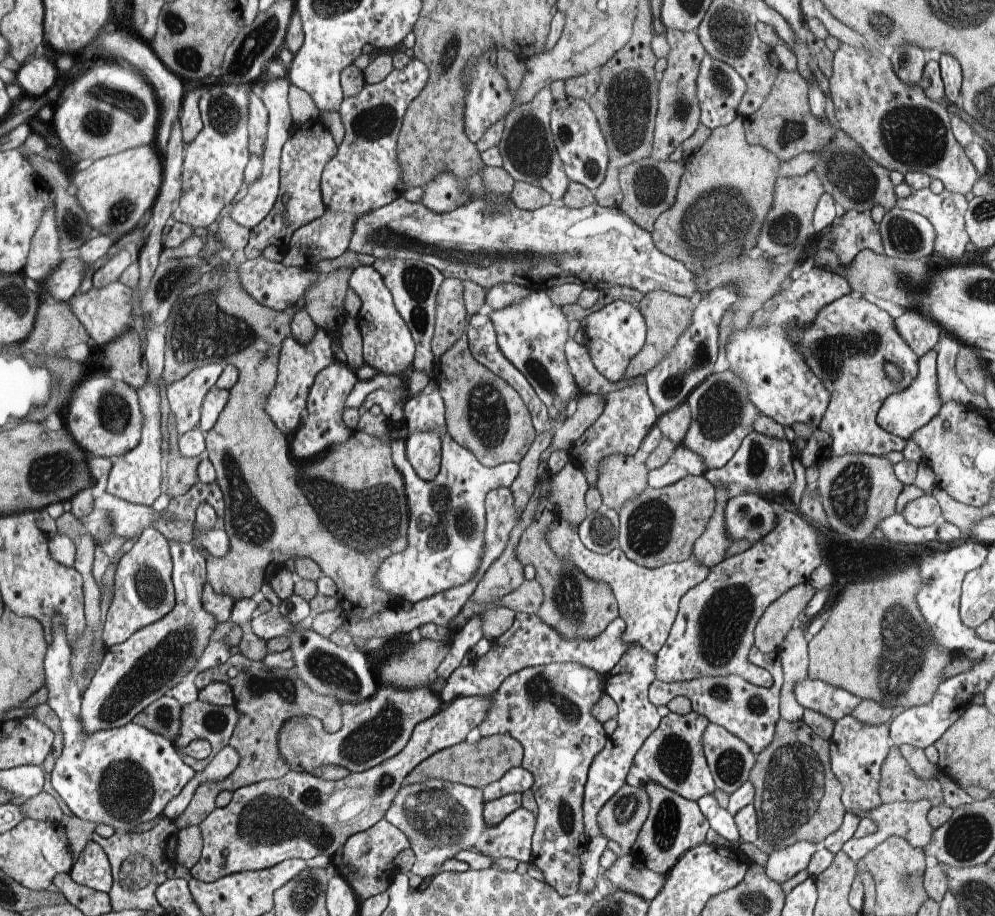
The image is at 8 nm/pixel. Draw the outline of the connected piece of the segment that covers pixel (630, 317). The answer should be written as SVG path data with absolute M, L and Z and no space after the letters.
M614 301L584 320L586 324L584 346L596 370L613 383L626 378L628 366L644 348L648 338L648 326L639 307L626 301Z

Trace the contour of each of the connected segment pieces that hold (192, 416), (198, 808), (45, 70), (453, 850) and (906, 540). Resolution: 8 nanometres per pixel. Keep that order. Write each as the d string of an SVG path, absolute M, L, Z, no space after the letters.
M221 360L194 368L186 377L166 386L166 398L176 416L179 436L199 426L203 398L215 386L226 365Z
M238 653L232 655L224 664L195 675L195 685L199 690L211 681L222 681L233 689L234 706L237 707L241 716L237 731L229 740L229 745L238 753L239 763L230 776L222 780L203 782L195 788L190 804L176 820L179 830L205 821L216 808L214 801L222 790L234 792L246 785L253 785L266 779L282 778L290 772L290 763L285 761L280 750L280 730L292 718L316 717L321 719L325 729L330 733L338 732L344 724L342 702L336 697L314 692L294 668L270 670L262 661L254 661Z
M41 53L29 57L17 71L16 82L24 93L38 98L50 90L57 82L59 70L55 63L47 60Z
M428 779L421 783L401 787L394 796L390 808L384 814L384 818L400 830L405 831L411 842L410 848L414 851L417 860L410 870L410 874L416 874L423 879L435 877L441 872L442 865L446 860L454 859L454 856L462 850L480 852L480 854L490 856L492 859L508 857L518 862L531 862L533 856L530 856L530 854L533 854L533 852L530 852L530 838L533 838L534 826L537 826L536 818L532 820L532 812L528 812L528 809L522 806L510 813L504 821L500 821L497 825L491 825L483 817L486 804L488 804L488 801L483 797L482 789L460 783Z
M896 512L879 523L876 534L883 536L884 533L887 540L900 542L900 544L923 544L929 546L937 543L937 532L941 521L929 527L915 527L902 514Z

